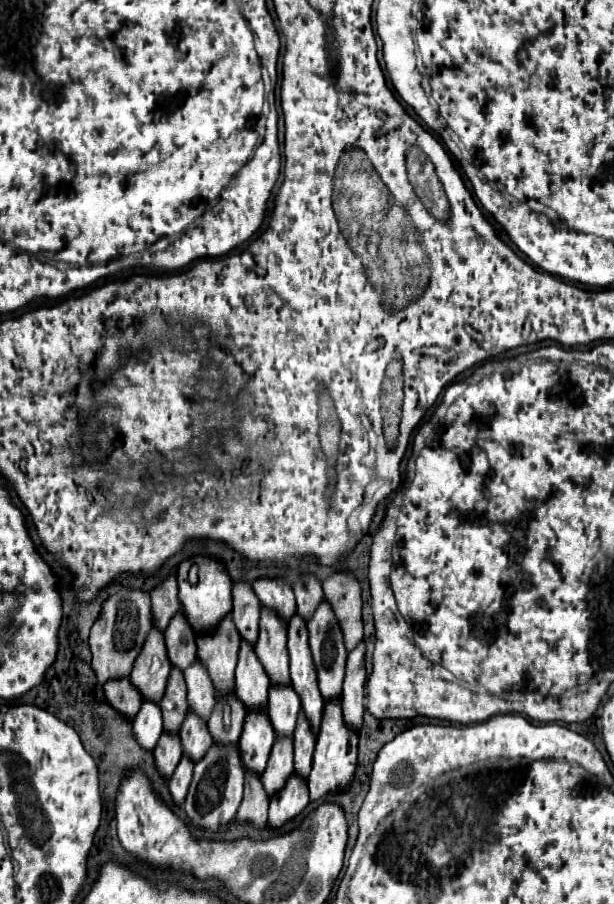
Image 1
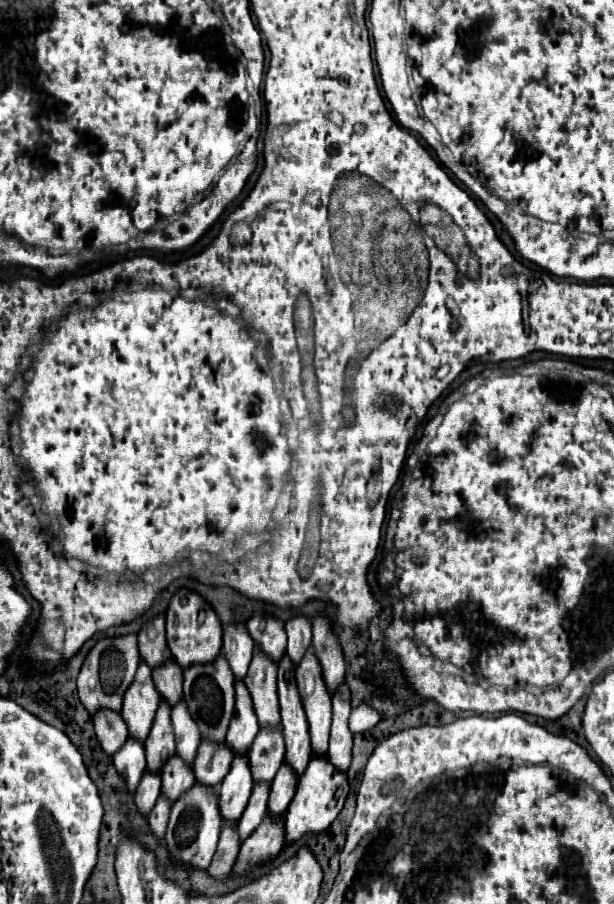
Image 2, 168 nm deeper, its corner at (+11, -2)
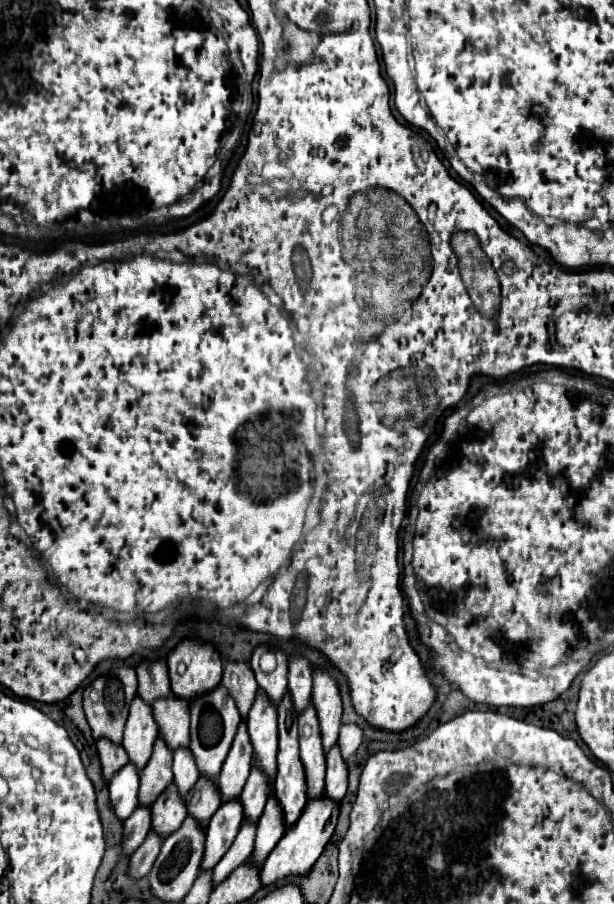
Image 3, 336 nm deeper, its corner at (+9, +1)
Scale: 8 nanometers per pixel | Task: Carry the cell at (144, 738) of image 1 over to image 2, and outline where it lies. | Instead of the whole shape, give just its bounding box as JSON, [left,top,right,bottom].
[113,737,147,791]

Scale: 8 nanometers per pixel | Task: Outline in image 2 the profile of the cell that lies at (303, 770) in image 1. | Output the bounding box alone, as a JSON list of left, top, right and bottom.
[269,763,299,815]

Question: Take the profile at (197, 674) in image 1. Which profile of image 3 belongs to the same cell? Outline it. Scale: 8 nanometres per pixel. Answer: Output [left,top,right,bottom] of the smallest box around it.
[173,748,199,798]

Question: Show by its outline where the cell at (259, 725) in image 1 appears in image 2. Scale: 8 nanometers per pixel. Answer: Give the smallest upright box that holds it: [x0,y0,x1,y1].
[219,753,253,819]

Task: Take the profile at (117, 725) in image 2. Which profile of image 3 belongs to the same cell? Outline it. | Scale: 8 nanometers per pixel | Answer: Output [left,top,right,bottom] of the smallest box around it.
[97,740,127,784]

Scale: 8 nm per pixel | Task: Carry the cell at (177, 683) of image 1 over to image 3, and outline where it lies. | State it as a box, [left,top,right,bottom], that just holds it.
[139,740,173,806]

